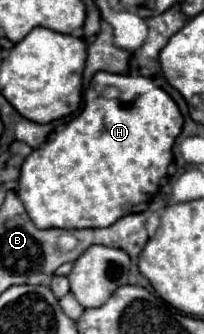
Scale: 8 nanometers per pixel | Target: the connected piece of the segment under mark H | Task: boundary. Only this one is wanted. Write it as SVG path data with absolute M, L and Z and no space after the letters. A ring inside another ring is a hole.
M96 73L86 95L84 95L84 109L78 117L74 117L64 131L60 131L56 135L54 141L44 143L42 147L34 149L28 159L22 165L22 173L20 173L20 187L18 187L18 197L22 199L28 217L36 223L36 227L40 229L50 229L50 227L60 227L60 229L84 229L84 227L110 227L112 223L116 223L116 219L124 217L126 213L130 213L130 209L142 201L148 201L154 197L154 193L160 187L160 181L167 176L168 166L173 161L172 145L176 141L176 137L182 131L182 115L176 107L176 103L170 99L170 95L166 91L162 91L160 87L156 87L148 77L142 75L116 75L116 73Z

